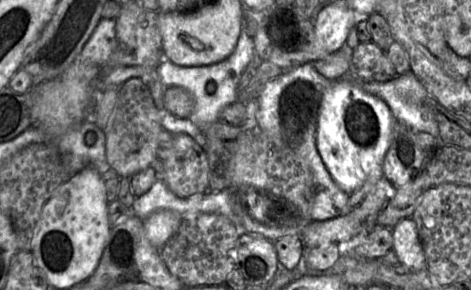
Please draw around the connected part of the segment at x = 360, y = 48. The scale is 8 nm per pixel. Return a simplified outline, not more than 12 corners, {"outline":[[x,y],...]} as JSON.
{"outline":[[373,41],[353,49],[350,73],[370,82],[397,76]]}

